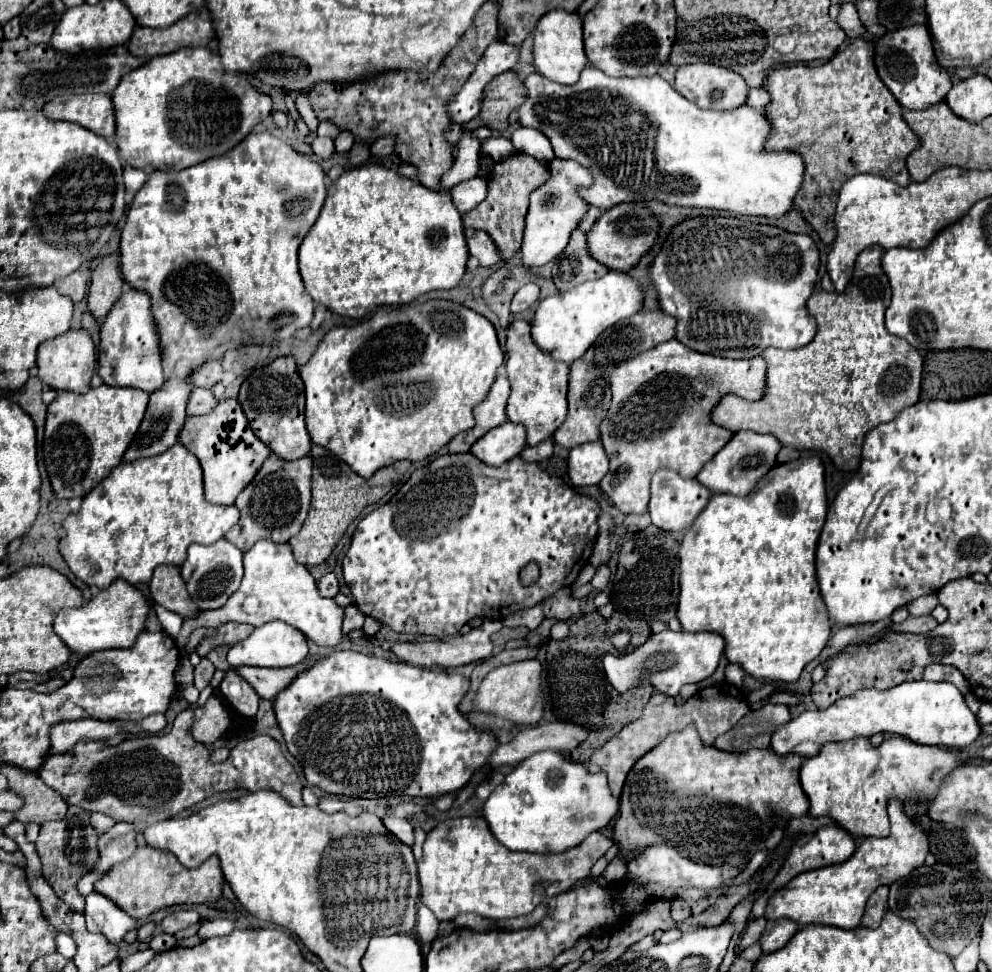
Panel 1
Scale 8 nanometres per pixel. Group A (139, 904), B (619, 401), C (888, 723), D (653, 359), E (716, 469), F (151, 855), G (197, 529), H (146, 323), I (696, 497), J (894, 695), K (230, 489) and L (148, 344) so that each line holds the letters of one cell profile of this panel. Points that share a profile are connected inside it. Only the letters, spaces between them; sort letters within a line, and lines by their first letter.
A F
B D
C J
E
G
H L
I
K

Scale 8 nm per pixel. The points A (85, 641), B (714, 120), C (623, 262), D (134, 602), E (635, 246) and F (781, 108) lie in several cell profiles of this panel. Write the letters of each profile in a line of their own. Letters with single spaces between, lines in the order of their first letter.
A D
B
C E
F

